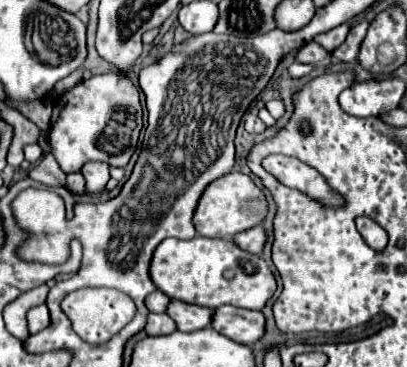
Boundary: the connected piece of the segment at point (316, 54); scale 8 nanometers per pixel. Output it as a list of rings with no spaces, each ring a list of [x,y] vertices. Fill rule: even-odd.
[[[307,42],[305,46],[301,46],[295,54],[295,60],[301,64],[317,64],[321,60],[325,60],[329,56],[327,50],[323,50],[319,44],[315,42]]]

